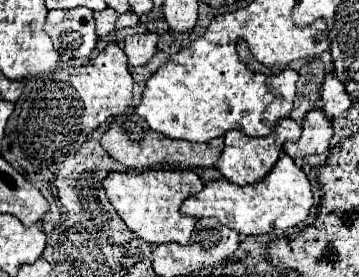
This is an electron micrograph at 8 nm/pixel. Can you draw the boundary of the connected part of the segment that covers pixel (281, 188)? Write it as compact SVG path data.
M282 155L272 171L260 179L258 183L250 185L236 185L228 179L216 179L204 183L200 193L190 195L180 211L190 217L218 217L224 225L238 231L242 237L246 235L264 235L268 231L292 229L298 223L306 221L308 211L312 207L312 187L302 171L302 167L290 157Z

